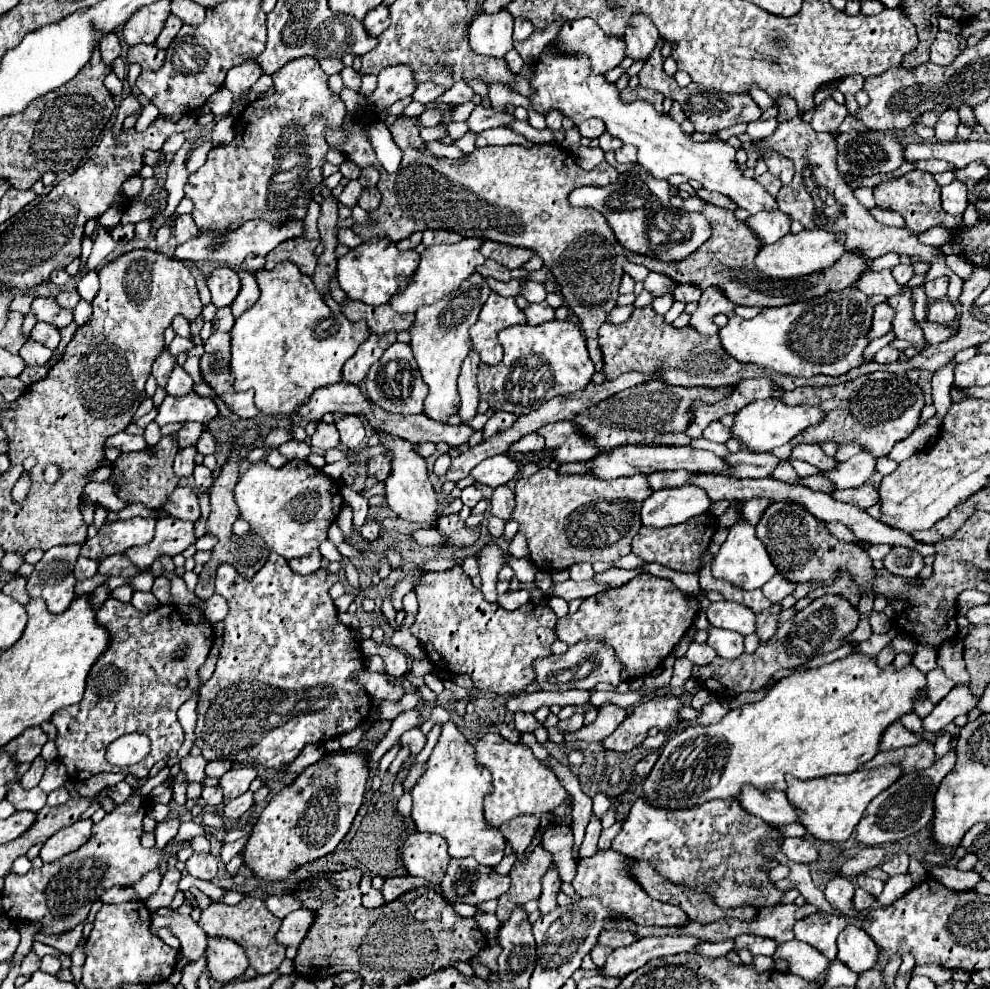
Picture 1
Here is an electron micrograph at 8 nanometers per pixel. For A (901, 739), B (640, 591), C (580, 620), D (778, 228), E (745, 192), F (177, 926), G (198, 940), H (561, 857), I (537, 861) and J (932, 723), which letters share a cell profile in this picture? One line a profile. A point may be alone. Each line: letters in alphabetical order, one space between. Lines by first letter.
A
B C
D
E
F G
H
I
J

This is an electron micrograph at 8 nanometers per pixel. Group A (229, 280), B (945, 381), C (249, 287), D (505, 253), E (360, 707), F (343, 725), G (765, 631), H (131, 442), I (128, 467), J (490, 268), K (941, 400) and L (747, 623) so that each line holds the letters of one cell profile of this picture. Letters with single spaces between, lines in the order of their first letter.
A
B K
C
D
E F
G
H
I
J
L

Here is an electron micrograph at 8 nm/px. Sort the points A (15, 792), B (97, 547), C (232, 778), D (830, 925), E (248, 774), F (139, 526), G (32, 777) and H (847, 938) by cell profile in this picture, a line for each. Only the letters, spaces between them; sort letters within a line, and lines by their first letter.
A
B F
C E
D
G
H

